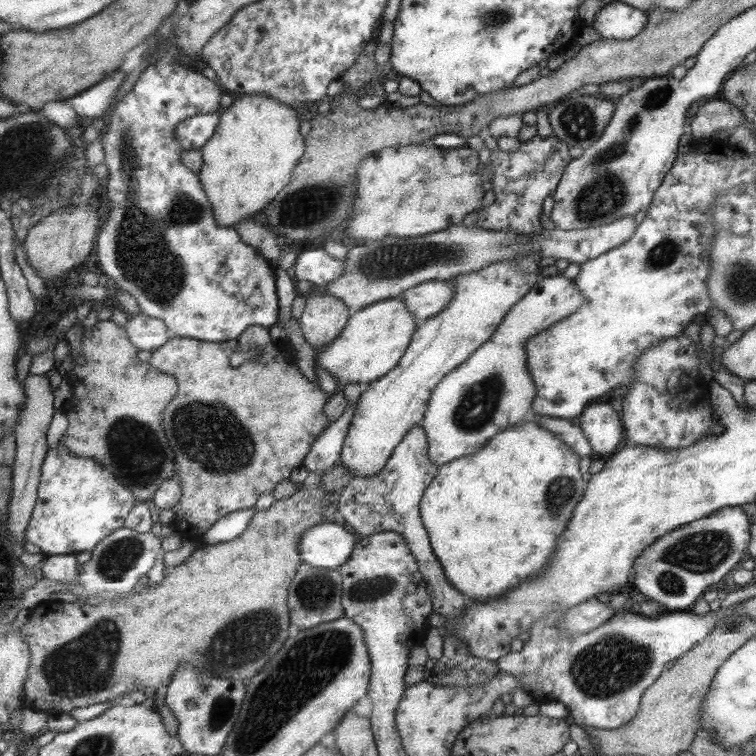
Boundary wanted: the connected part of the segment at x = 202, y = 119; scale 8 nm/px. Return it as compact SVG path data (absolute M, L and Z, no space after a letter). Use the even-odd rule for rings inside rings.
M218 112L209 114L198 114L177 124L177 139L181 142L184 150L197 150L207 144L220 124Z

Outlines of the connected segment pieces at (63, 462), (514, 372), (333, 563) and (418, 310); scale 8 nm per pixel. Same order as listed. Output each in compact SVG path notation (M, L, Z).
M61 444L47 450L36 498L24 540L38 546L46 556L91 552L103 537L123 526L135 504L132 491L117 482L100 463L72 455Z
M559 274L539 279L536 285L508 310L504 320L497 325L496 333L480 349L475 350L467 361L441 378L440 384L437 384L429 397L428 408L425 409L424 418L419 424L427 436L427 458L433 466L438 467L465 455L475 454L497 433L519 422L525 422L532 415L532 402L538 391L527 372L528 354L524 345L547 327L577 312L583 304L585 296L581 294L581 290L577 290L577 284L572 280L569 281Z
M323 522L301 533L300 556L303 565L331 570L348 560L353 545L353 535L342 526Z
M427 281L415 285L401 293L399 298L405 302L408 310L416 316L416 321L437 316L437 313L448 308L453 300L453 289L456 287L449 281Z

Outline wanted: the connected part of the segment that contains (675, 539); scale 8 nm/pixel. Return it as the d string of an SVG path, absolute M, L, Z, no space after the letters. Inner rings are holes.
M727 506L657 537L633 561L633 584L639 596L659 602L669 612L685 610L709 584L719 582L741 560L749 544L747 516L740 507Z

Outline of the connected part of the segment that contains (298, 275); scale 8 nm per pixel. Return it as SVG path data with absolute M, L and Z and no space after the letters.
M312 246L296 256L295 265L290 270L295 282L311 282L313 288L338 278L342 274L341 260L334 260L321 246Z

